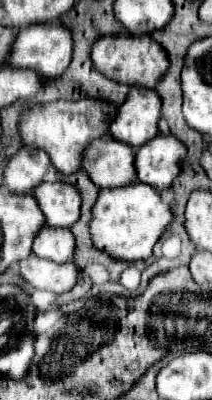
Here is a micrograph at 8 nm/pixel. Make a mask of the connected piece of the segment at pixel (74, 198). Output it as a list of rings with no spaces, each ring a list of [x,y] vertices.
[[[39,184],[33,188],[33,198],[37,200],[37,206],[43,212],[47,226],[69,228],[79,218],[81,196],[71,184]]]

